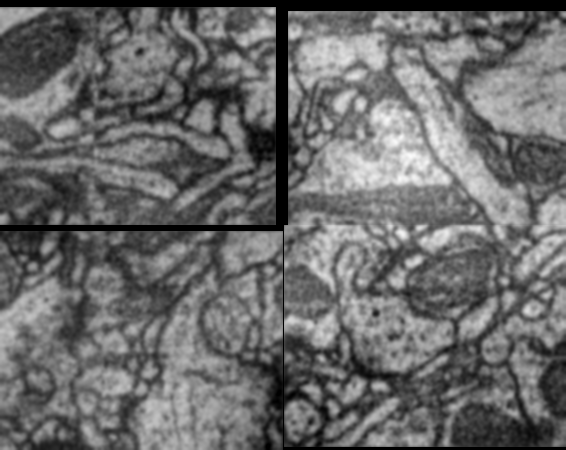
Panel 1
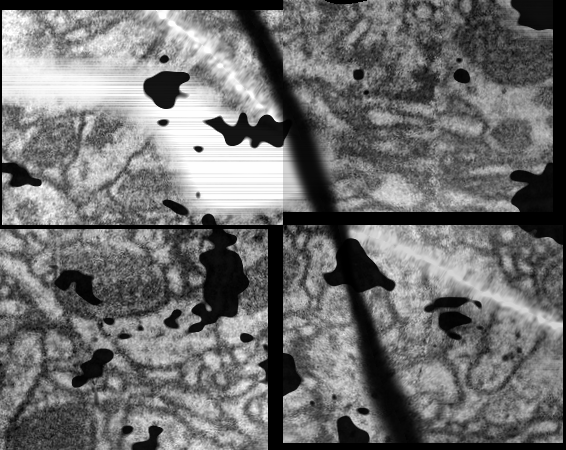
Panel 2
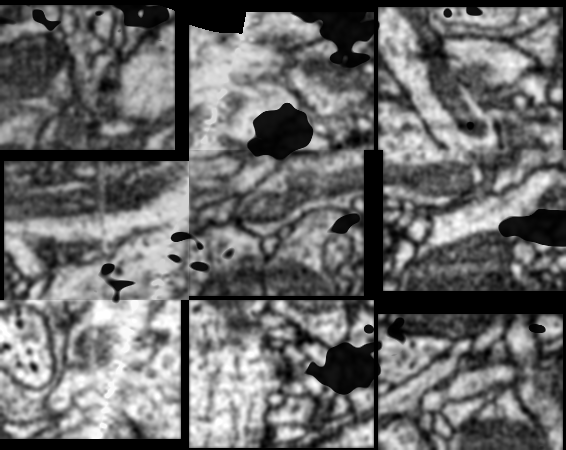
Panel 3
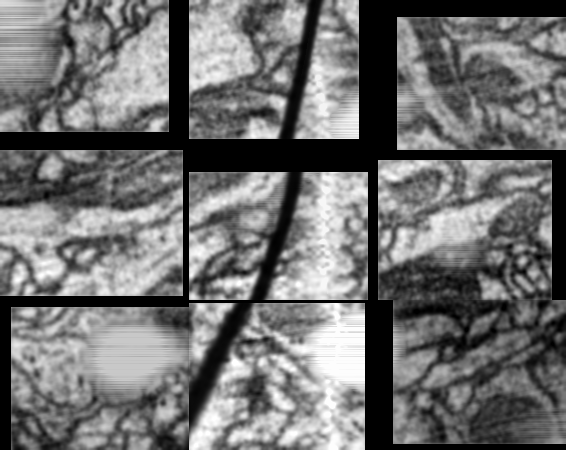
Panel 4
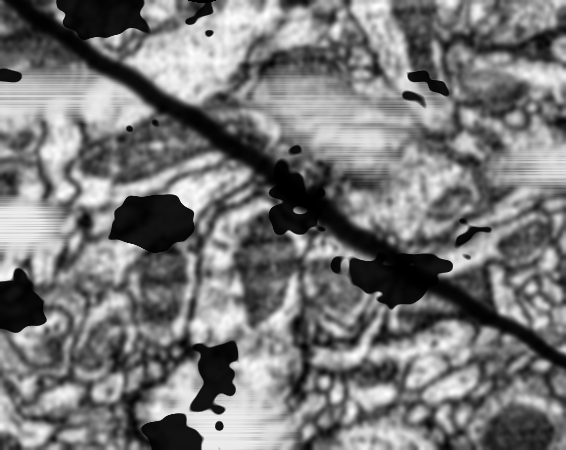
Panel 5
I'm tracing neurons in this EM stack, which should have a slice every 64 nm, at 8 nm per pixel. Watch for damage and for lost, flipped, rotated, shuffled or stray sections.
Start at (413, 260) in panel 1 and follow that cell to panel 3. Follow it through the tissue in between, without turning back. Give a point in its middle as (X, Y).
(404, 250)

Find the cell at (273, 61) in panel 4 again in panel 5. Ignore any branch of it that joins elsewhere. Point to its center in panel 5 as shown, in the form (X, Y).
(303, 29)

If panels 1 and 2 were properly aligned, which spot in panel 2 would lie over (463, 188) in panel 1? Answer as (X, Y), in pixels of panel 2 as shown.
(125, 172)

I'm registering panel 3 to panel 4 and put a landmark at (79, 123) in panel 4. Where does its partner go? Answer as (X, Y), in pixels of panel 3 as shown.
(72, 140)

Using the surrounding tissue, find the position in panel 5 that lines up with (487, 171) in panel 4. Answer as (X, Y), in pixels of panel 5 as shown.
(504, 190)

